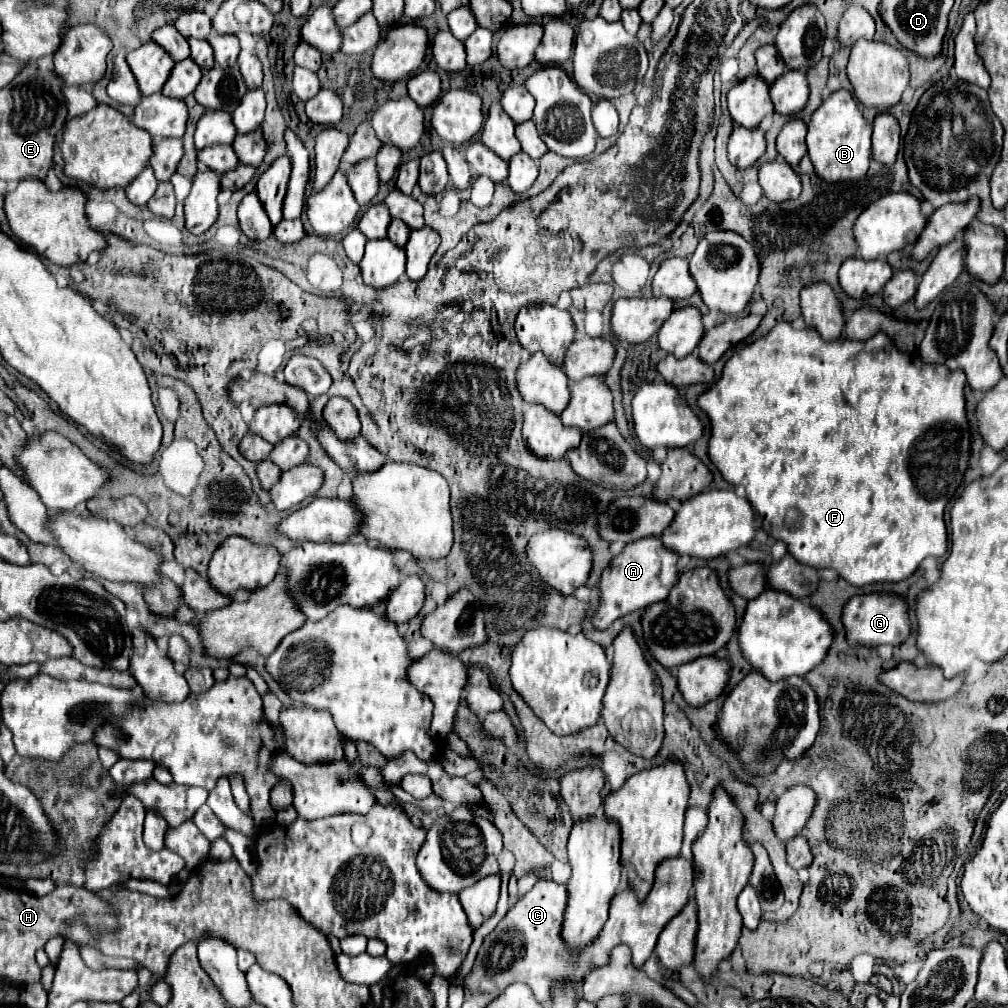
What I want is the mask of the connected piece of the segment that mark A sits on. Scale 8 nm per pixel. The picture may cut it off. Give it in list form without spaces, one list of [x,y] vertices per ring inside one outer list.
[[[641,538],[623,548],[621,554],[613,556],[613,562],[601,572],[599,580],[599,608],[591,616],[595,630],[607,630],[617,618],[623,618],[631,612],[643,610],[653,602],[663,602],[669,596],[669,590],[677,582],[677,554],[665,550],[659,538]]]

